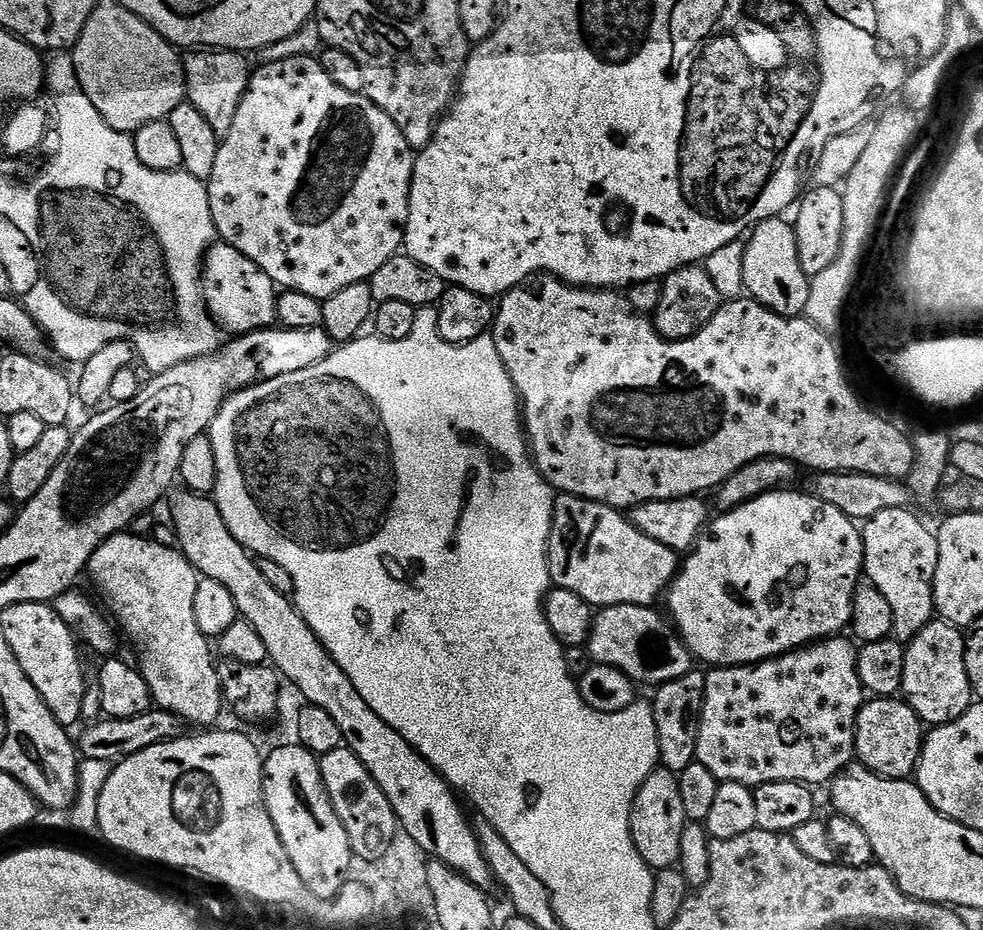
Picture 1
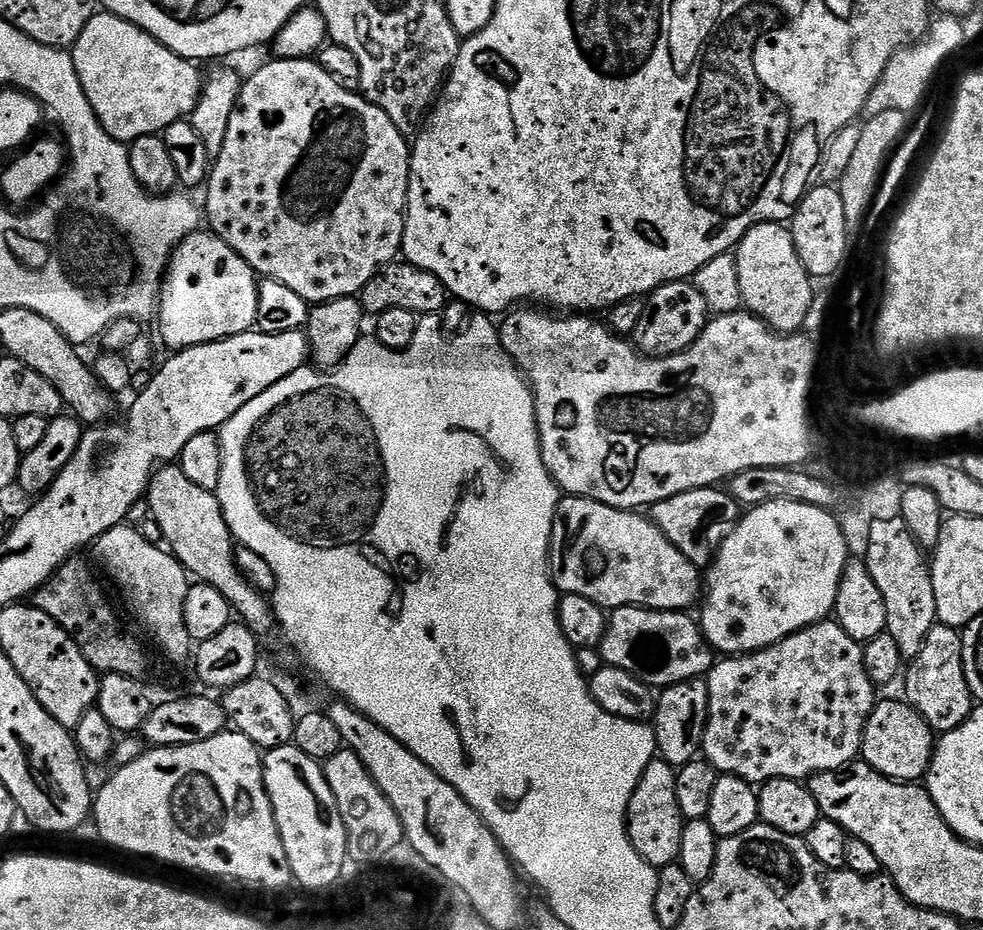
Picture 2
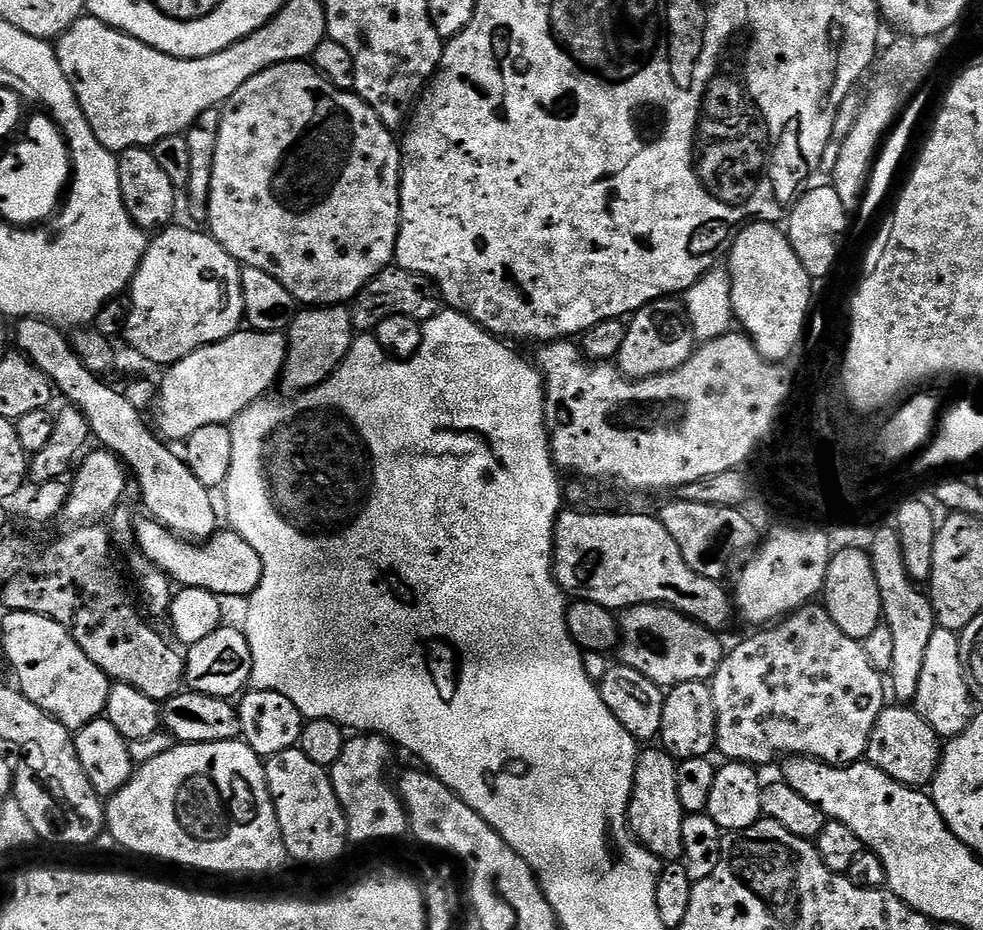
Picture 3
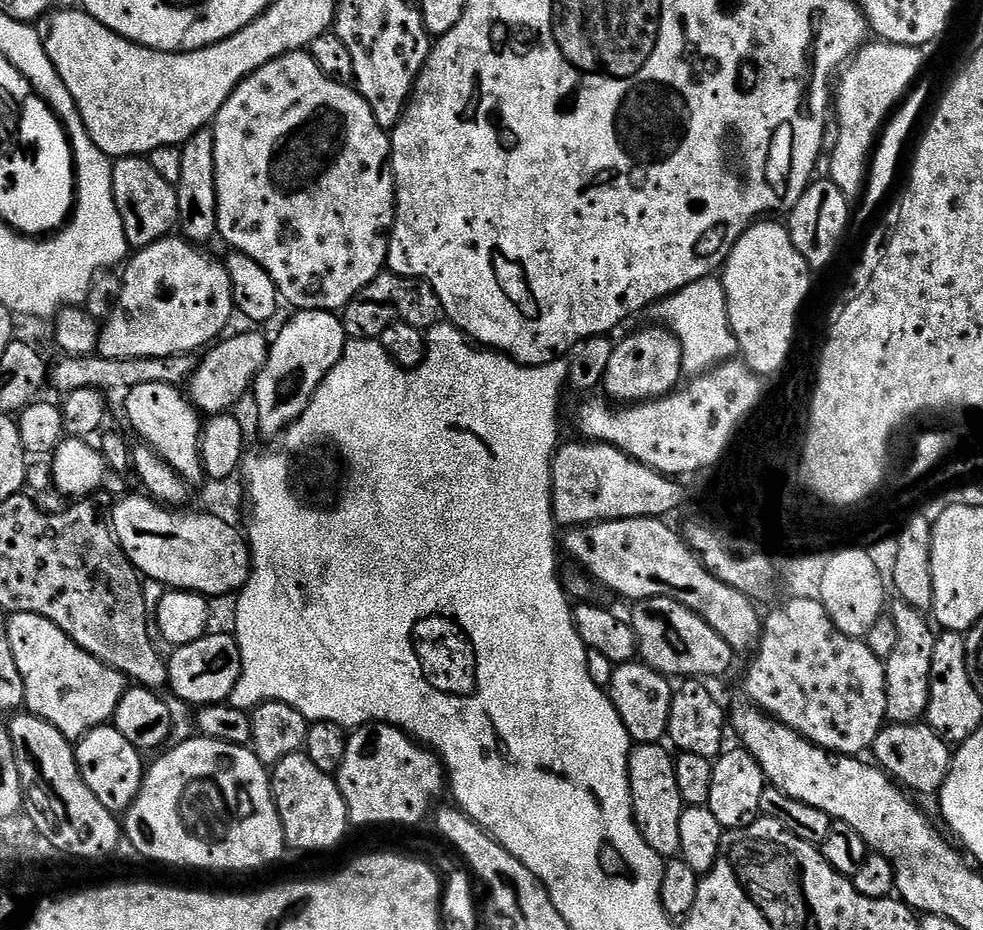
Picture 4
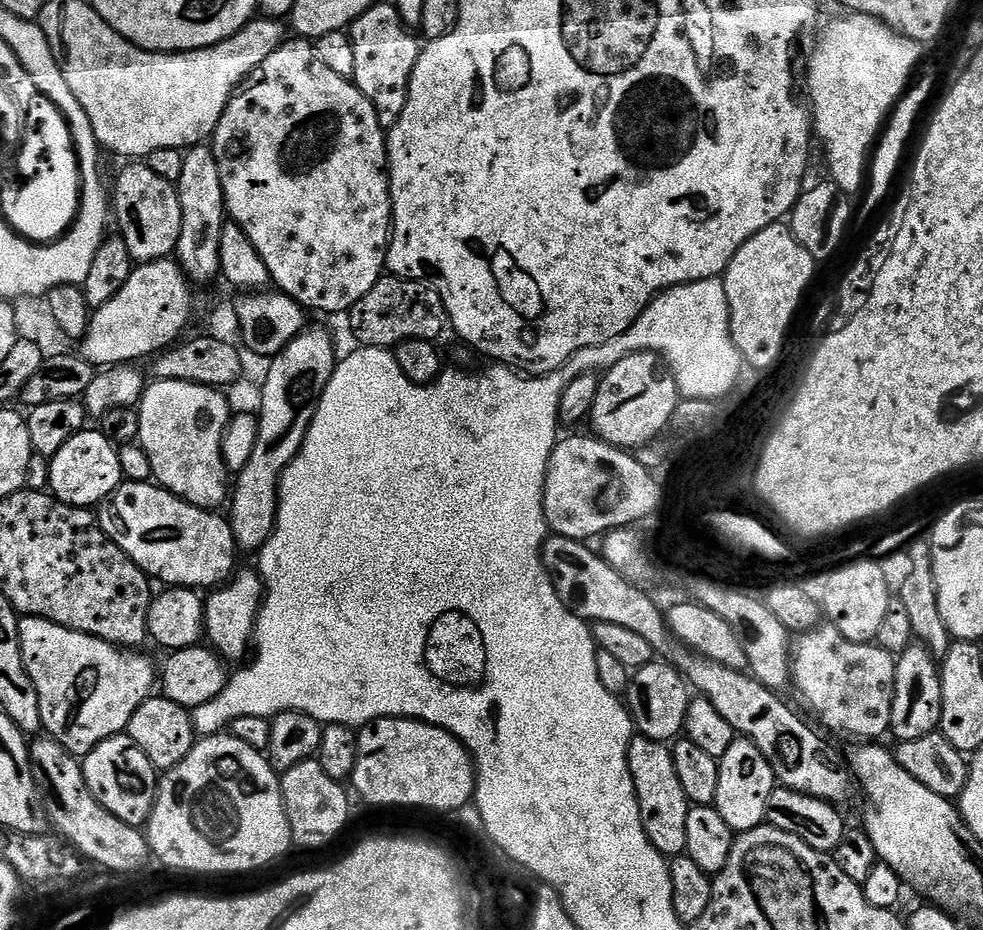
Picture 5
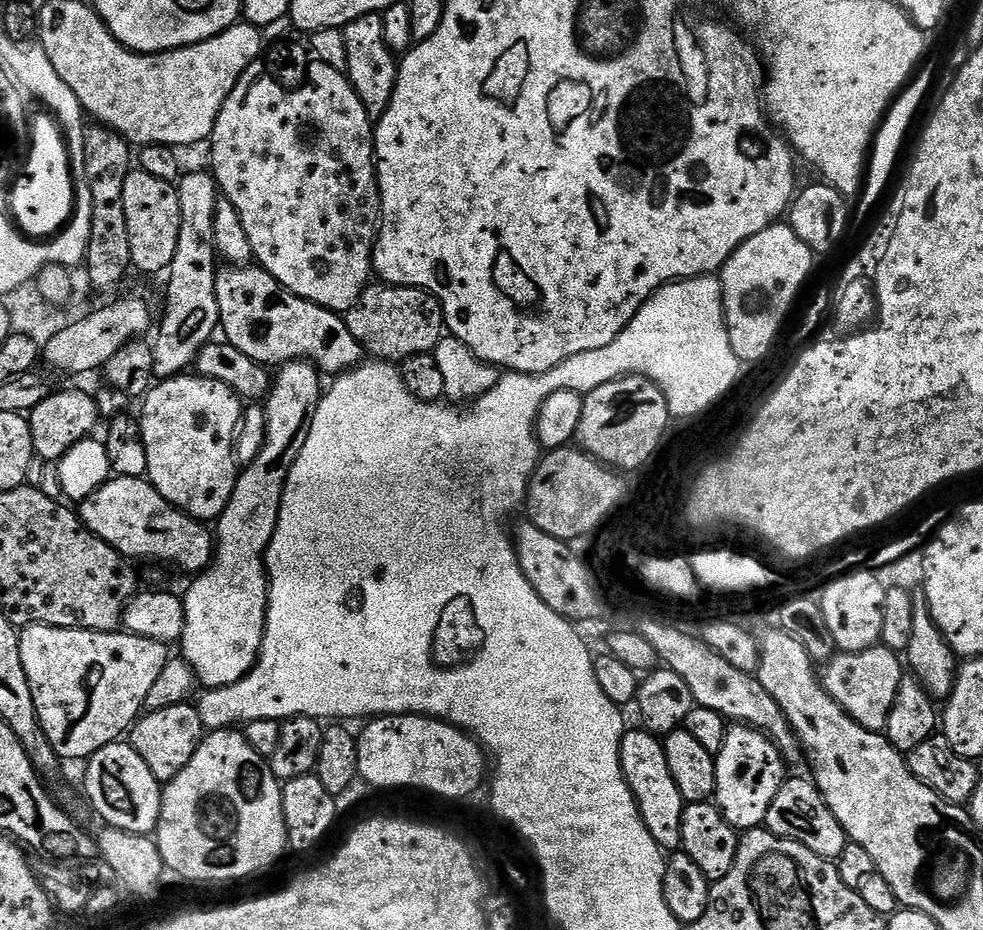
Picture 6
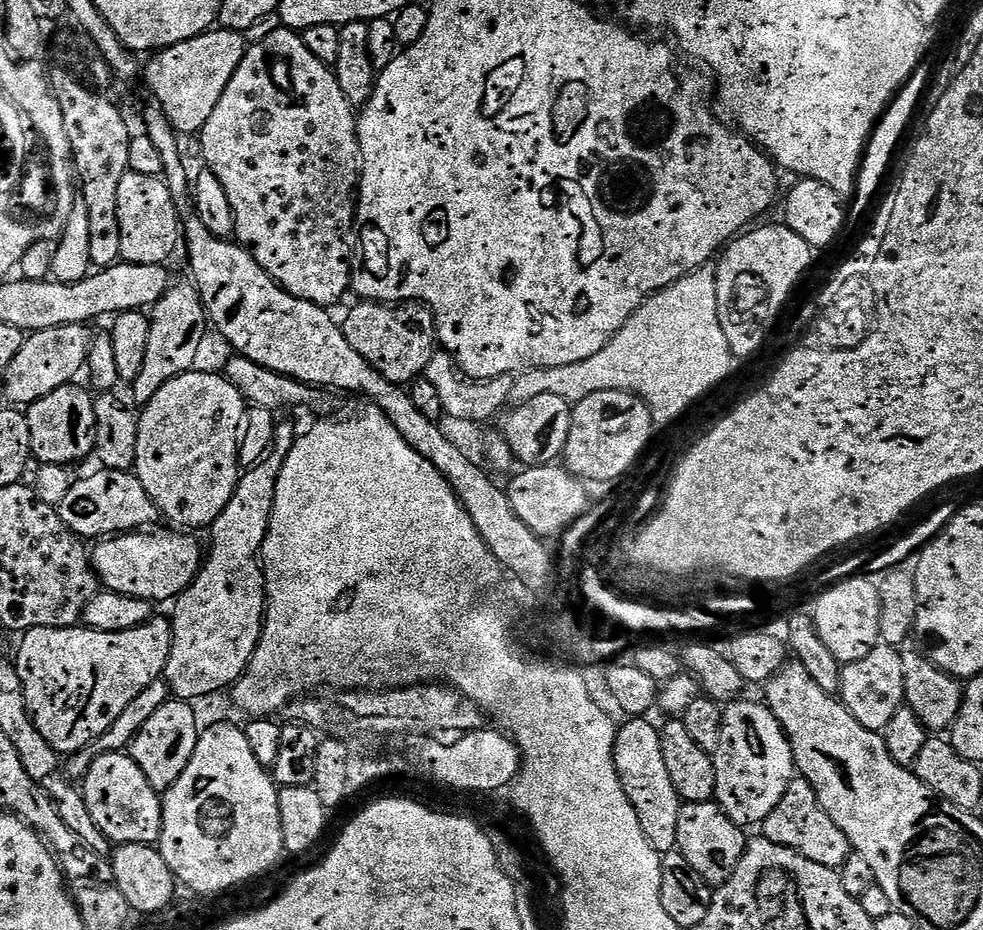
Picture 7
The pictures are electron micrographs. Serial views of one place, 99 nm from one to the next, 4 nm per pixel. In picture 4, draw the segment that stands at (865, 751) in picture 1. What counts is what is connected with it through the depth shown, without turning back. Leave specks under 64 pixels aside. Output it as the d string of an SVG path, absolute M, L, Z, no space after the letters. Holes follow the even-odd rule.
M926 722L889 723L880 729L870 752L871 755L876 755L875 763L887 772L893 781L899 782L905 789L911 790L913 793L939 793L940 787L944 785L944 779L952 769L953 753L950 751L948 741L943 740Z

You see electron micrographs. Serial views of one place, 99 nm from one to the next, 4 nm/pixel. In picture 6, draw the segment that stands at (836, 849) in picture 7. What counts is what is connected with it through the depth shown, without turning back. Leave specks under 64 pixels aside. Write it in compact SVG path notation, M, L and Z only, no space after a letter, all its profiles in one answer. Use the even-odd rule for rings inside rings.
M785 779L778 794L774 794L774 802L770 802L770 810L766 814L763 827L781 840L798 842L806 846L806 850L814 850L814 854L833 862L839 860L842 850L850 842L848 835L844 833L844 827L838 822L838 818L834 818L819 788L811 779Z

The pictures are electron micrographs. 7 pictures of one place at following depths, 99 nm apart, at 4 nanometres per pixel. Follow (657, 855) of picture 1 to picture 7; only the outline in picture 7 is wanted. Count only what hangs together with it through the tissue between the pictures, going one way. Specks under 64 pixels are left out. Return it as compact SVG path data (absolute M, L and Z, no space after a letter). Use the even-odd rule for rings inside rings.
M628 718L619 725L614 746L614 762L624 787L624 793L642 822L642 830L658 853L666 853L676 848L678 838L678 814L681 799L674 782L670 782L670 770L666 770L666 758L662 758L662 738L660 728L652 725L648 718Z

